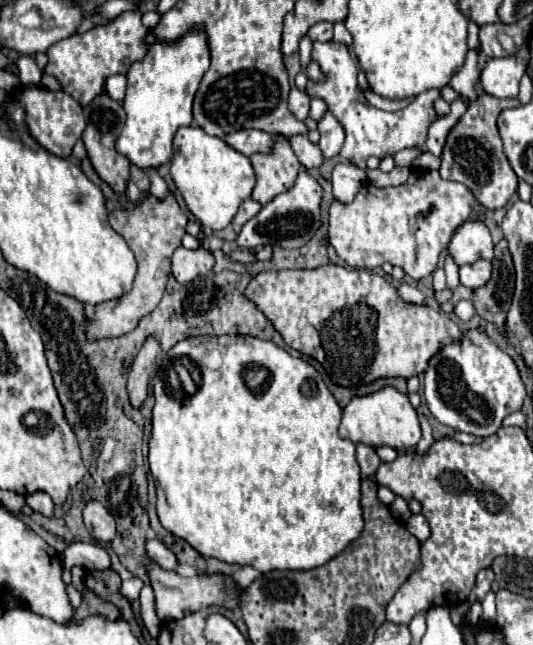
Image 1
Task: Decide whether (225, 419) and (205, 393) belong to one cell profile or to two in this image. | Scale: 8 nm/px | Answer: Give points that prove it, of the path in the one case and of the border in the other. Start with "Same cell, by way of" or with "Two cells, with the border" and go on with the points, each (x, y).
Same cell, by way of (224, 420)

